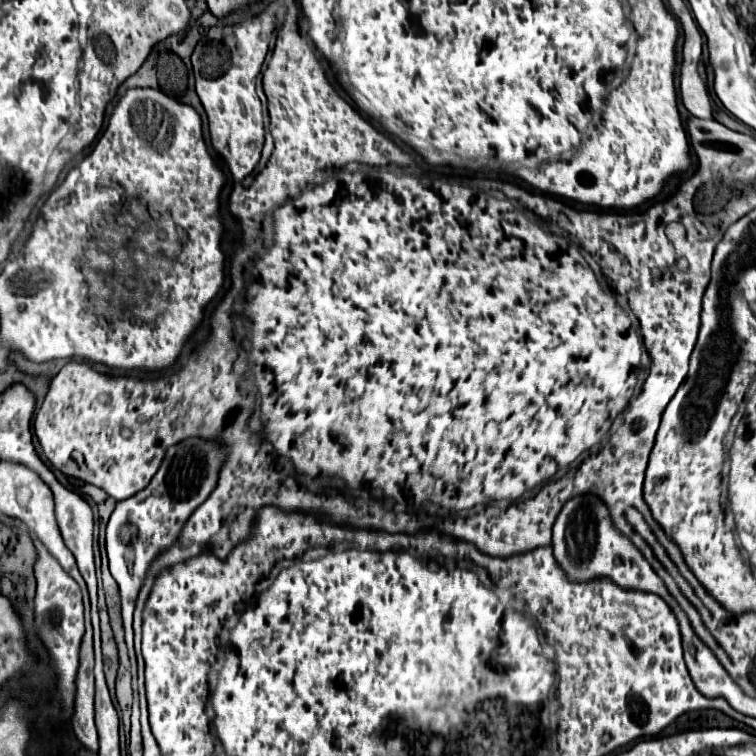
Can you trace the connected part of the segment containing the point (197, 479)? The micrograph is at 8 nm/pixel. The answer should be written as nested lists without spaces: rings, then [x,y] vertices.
[[[185,438],[165,452],[163,462],[147,488],[127,500],[117,502],[107,524],[107,556],[109,570],[121,590],[123,624],[133,622],[135,600],[151,560],[177,540],[193,510],[215,490],[219,470],[227,456],[229,446],[225,442],[213,438]]]

